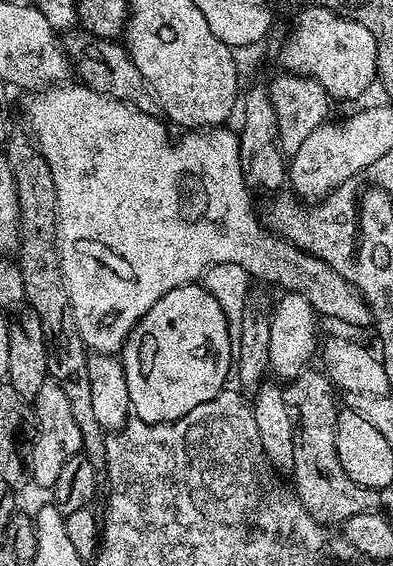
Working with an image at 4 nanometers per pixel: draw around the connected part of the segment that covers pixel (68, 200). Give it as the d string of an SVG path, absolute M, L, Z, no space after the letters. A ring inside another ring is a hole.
M54 85L48 89L32 92L26 98L29 100L25 103L25 119L29 122L28 130L41 150L41 156L47 161L47 165L51 169L51 177L55 181L57 190L57 250L61 253L63 277L71 297L71 313L75 313L75 325L79 329L79 337L83 337L85 346L90 352L98 355L117 355L125 346L133 326L143 318L147 309L151 309L151 305L155 305L155 301L159 301L159 297L171 293L171 289L176 287L198 282L209 267L219 265L220 262L235 262L237 265L241 265L254 280L262 279L265 283L274 283L275 286L281 287L282 292L294 291L307 297L307 301L311 301L313 310L317 312L318 316L325 318L326 315L329 319L338 319L339 322L346 323L349 327L365 327L373 323L373 312L369 310L367 301L347 280L339 277L339 273L335 273L335 269L331 269L331 265L327 265L319 257L301 251L294 243L287 242L280 235L270 233L263 223L263 228L261 228L261 223L257 220L256 213L253 212L251 188L245 181L242 167L243 156L240 153L239 135L236 130L201 129L196 133L182 134L185 135L182 139L177 139L172 143L169 140L168 129L170 130L170 128L158 116L143 113L123 101L115 101L84 85L65 86L69 85Z

